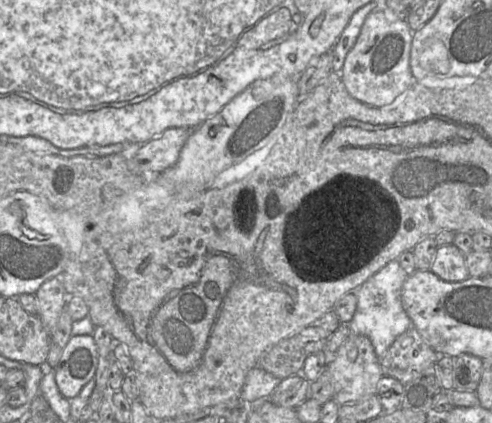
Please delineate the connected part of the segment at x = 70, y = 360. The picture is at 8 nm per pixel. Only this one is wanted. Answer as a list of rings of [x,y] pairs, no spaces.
[[[72,335],[53,369],[62,396],[71,400],[95,378],[99,353],[92,335]]]

